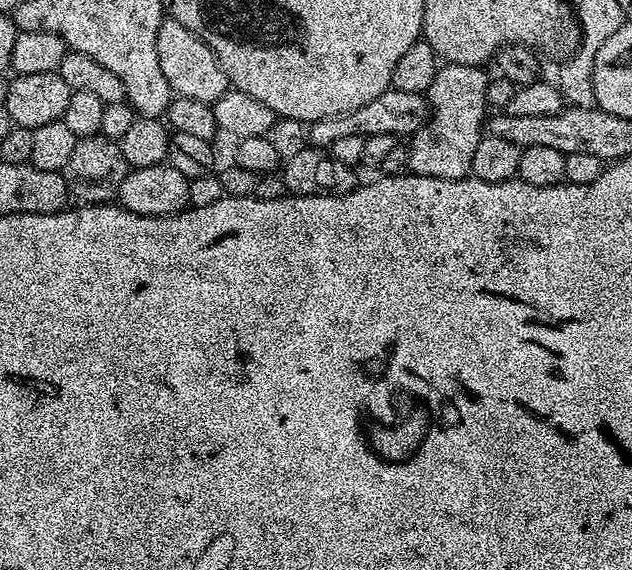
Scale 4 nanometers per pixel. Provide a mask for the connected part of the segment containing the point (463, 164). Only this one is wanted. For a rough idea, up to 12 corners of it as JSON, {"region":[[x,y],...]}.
{"region":[[439,65],[409,173],[470,174],[484,136],[490,78]]}

